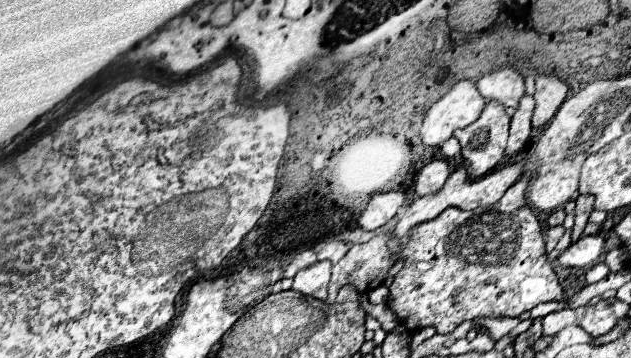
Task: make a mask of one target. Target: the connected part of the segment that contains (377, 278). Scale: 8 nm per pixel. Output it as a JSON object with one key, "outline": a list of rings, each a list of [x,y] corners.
{"outline":[[[377,235],[373,237],[371,241],[367,243],[361,243],[361,245],[353,245],[347,255],[337,263],[333,265],[333,271],[331,271],[331,283],[329,283],[329,297],[325,299],[325,305],[333,305],[335,303],[335,297],[337,297],[337,291],[345,285],[345,283],[351,283],[353,287],[357,287],[359,293],[369,293],[373,291],[375,287],[379,287],[383,281],[385,281],[385,275],[387,271],[391,269],[391,253],[387,249],[387,235]]]}

